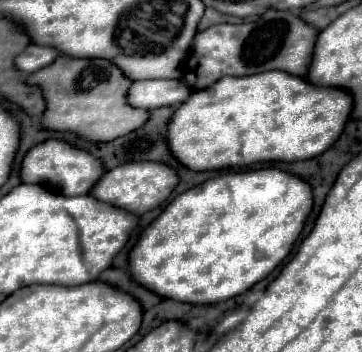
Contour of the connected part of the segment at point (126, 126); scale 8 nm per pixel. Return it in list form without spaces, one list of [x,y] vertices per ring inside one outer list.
[[[58,57],[48,67],[34,71],[26,77],[28,85],[38,85],[46,99],[46,111],[42,115],[42,129],[70,131],[90,143],[112,141],[134,129],[146,119],[146,109],[134,109],[126,103],[126,91],[132,81],[124,73],[104,59],[72,59]]]

